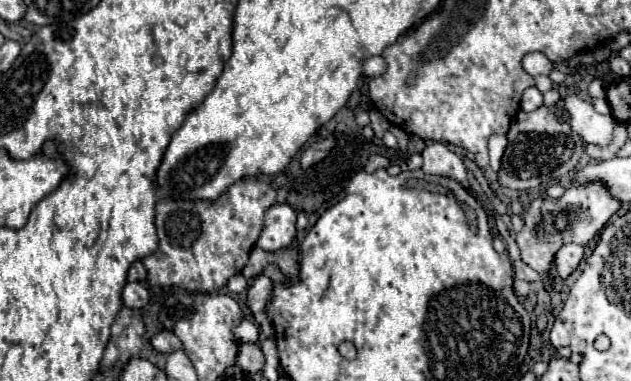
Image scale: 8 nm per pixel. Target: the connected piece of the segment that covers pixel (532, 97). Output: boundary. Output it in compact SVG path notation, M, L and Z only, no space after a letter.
M528 87L522 95L522 101L520 101L520 109L522 111L534 111L542 105L542 93L536 89L536 87Z

